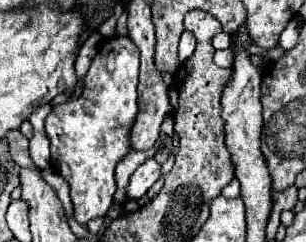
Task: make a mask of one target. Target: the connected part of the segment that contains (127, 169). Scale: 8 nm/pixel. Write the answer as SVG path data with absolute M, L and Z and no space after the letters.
M128 152L120 164L116 166L116 184L118 184L118 190L114 194L114 202L116 204L124 204L126 200L126 186L130 182L130 176L134 174L134 170L150 156L150 152Z

